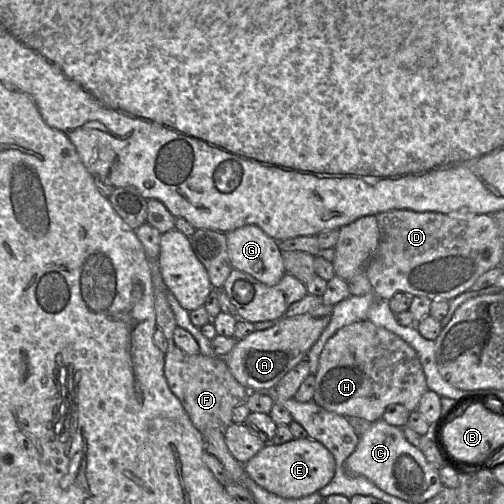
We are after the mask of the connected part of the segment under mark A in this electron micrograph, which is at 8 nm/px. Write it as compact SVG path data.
M321 304L312 311L294 317L282 317L276 324L262 331L254 331L242 340L236 342L233 349L225 356L224 361L233 377L249 392L272 391L276 384L295 367L306 359L307 353L319 339L323 330L330 322L333 306Z

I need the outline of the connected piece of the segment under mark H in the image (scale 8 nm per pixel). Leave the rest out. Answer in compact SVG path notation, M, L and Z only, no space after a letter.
M364 320L342 327L326 342L319 357L312 401L327 411L345 417L360 417L373 423L381 419L391 404L402 404L410 412L417 410L422 395L428 390L423 367L414 348L384 327Z

